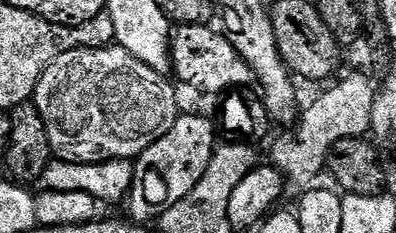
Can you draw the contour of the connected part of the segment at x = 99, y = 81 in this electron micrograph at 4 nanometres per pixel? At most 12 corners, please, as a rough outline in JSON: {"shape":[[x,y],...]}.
{"shape":[[73,49],[32,100],[59,161],[137,159],[180,116],[169,76]]}

